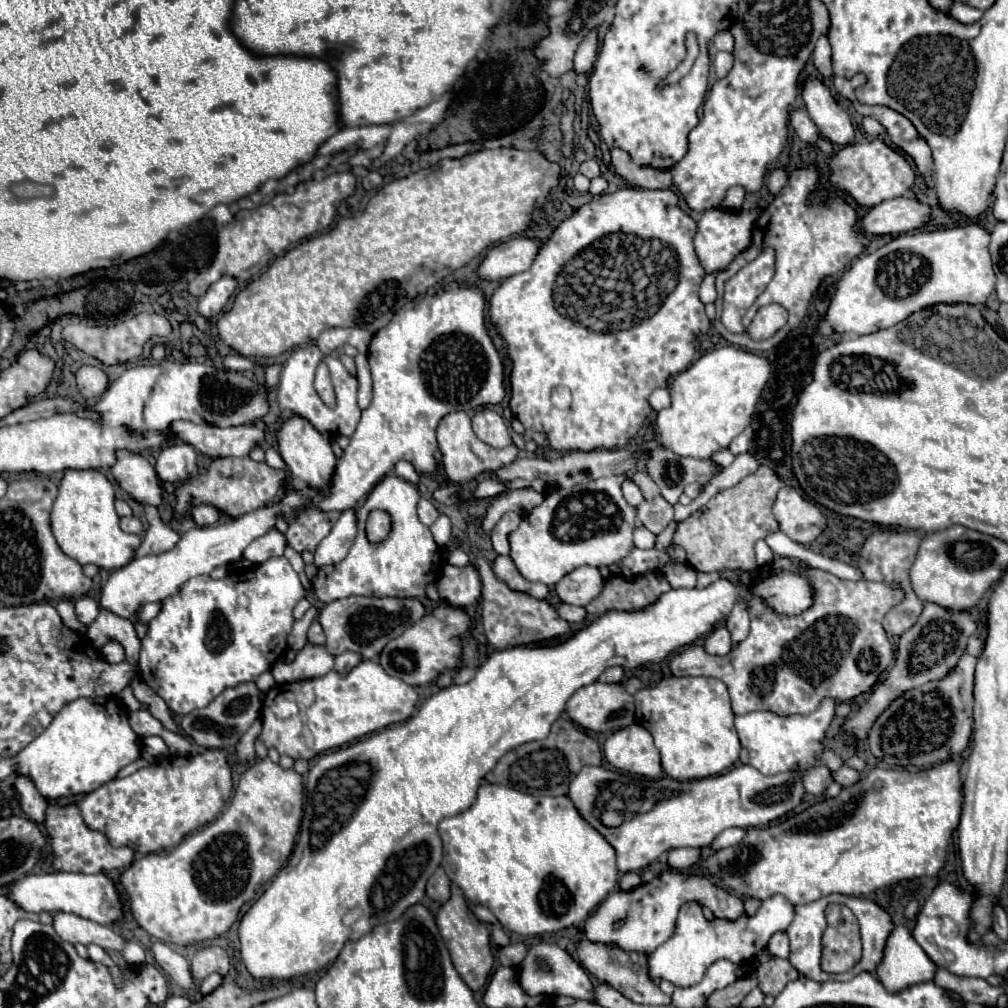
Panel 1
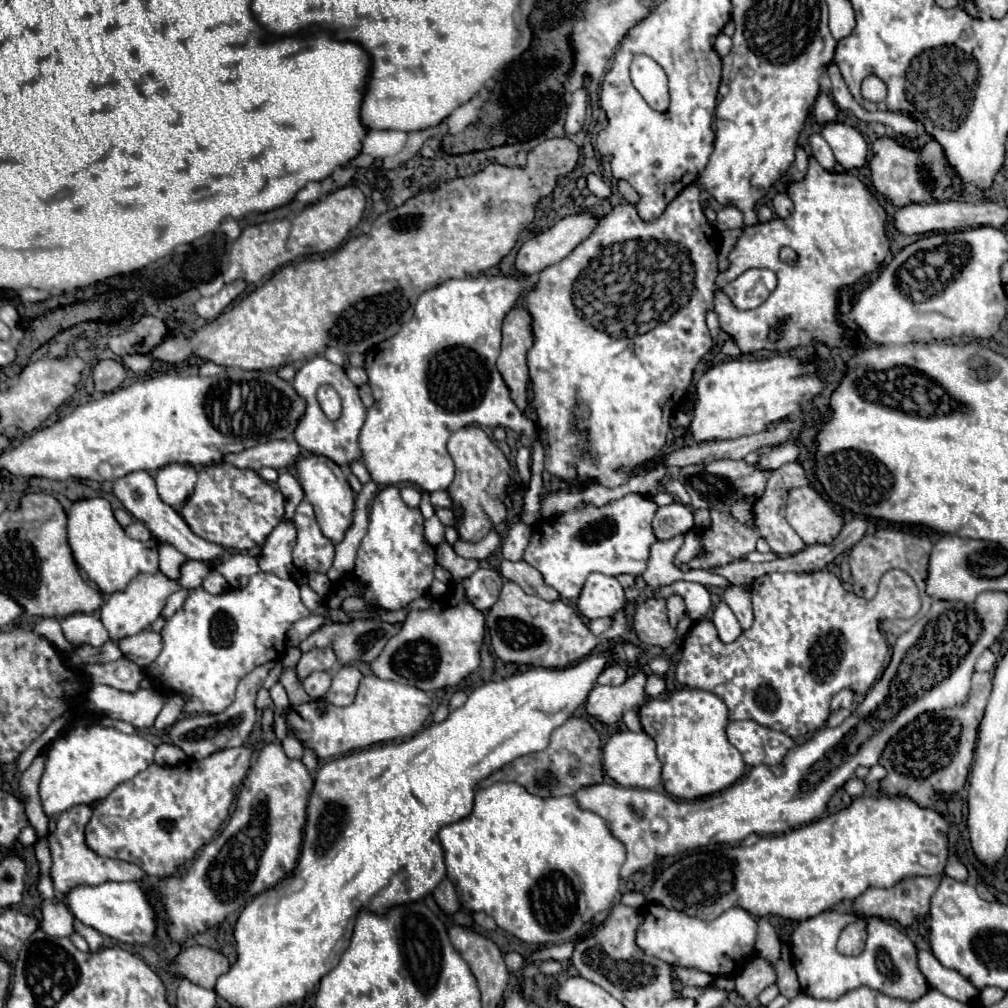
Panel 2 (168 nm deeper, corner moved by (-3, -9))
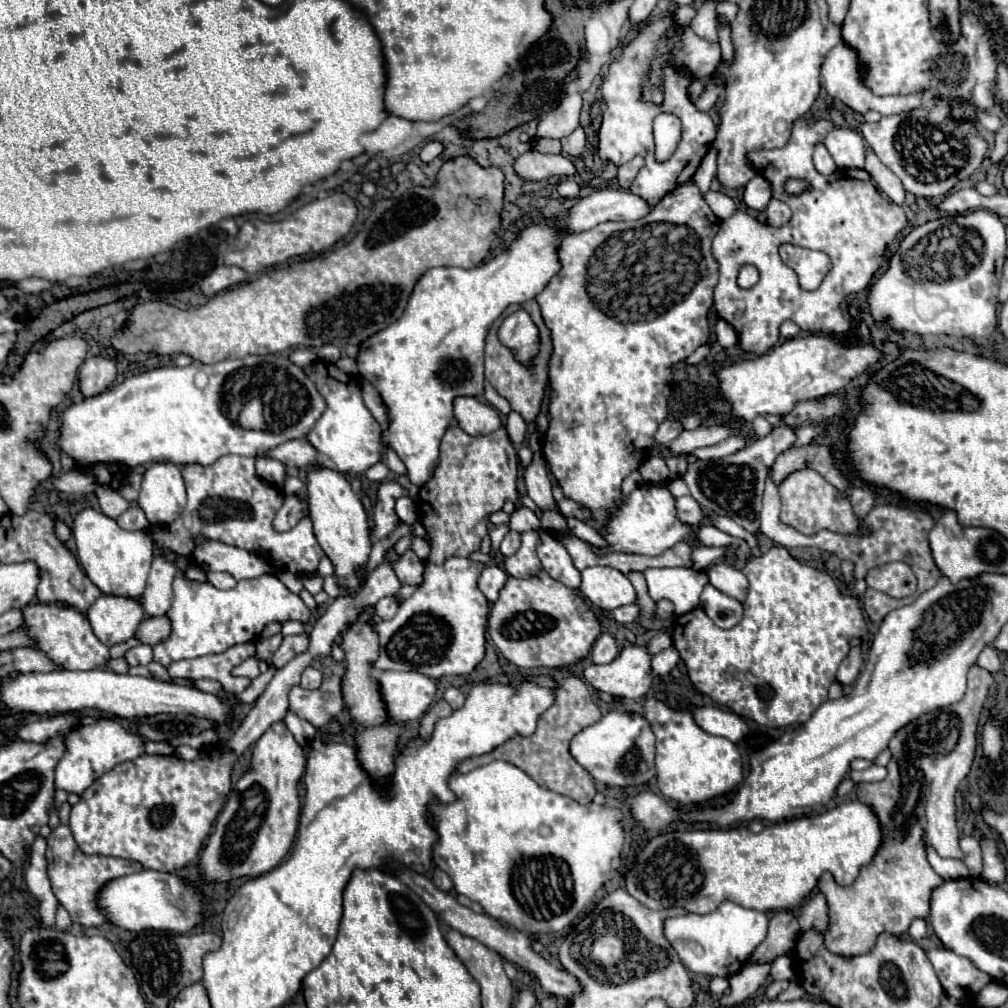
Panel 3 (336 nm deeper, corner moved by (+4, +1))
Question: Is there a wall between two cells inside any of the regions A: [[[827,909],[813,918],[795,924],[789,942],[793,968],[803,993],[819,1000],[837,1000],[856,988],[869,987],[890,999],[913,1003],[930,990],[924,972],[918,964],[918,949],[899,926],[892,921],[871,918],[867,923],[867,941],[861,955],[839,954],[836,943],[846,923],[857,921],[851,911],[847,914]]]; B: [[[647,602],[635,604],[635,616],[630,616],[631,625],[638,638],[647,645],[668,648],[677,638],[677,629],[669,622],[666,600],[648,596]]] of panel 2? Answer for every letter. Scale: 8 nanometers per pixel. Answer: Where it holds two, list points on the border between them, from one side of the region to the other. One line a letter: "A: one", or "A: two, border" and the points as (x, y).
A: one
B: one

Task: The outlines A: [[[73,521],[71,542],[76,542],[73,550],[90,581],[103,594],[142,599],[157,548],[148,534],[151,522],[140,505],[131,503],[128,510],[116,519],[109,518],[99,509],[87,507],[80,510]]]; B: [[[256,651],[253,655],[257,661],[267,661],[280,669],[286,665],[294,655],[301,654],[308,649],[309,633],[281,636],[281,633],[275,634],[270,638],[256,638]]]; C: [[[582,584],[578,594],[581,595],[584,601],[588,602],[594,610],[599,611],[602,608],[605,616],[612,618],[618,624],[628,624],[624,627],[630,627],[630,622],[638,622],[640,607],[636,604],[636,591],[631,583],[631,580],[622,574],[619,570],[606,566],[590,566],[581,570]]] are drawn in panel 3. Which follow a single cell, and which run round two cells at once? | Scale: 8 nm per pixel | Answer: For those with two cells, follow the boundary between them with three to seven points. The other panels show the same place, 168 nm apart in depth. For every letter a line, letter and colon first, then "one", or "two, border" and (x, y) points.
A: two, border (116, 519), (115, 521), (124, 529), (142, 529), (147, 531)
B: two, border (283, 637), (276, 649), (268, 661)
C: two, border (635, 603), (620, 605), (605, 613)

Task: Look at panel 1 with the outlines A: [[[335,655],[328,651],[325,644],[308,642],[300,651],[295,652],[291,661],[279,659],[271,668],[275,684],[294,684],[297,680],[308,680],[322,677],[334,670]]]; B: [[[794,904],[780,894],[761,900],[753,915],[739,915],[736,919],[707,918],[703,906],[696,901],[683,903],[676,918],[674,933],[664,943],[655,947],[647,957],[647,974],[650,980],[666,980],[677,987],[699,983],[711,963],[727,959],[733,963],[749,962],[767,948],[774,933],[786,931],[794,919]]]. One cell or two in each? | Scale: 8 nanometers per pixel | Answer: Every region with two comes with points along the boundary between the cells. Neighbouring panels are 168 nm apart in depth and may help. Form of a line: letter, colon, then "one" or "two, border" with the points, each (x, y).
A: one
B: one

